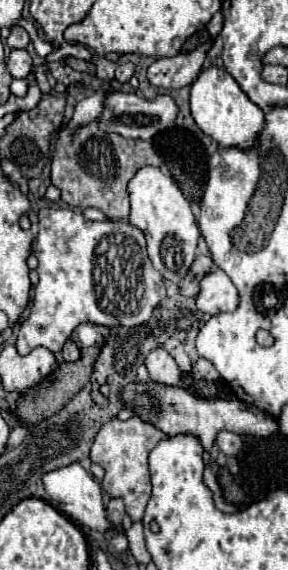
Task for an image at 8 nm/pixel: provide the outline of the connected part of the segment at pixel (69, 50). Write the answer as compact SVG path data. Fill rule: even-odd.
M68 44L66 46L59 47L56 52L49 54L47 56L47 63L59 61L68 56L92 62L93 52L91 53L87 47L82 45Z

